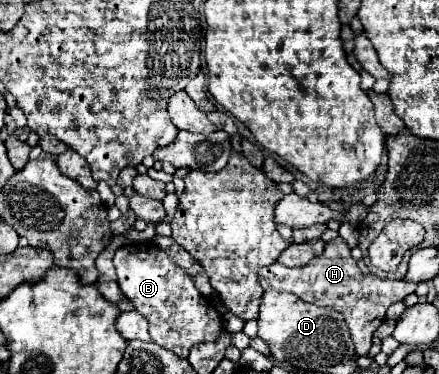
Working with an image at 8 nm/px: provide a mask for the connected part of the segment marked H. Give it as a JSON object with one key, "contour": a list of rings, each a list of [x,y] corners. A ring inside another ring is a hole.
{"contour":[[[341,237],[325,243],[325,253],[317,255],[301,269],[289,269],[289,267],[283,267],[281,263],[271,263],[267,267],[261,267],[257,277],[263,289],[285,289],[285,291],[295,293],[303,301],[341,311],[351,329],[355,349],[363,357],[369,355],[373,333],[385,321],[385,313],[389,305],[403,301],[407,295],[415,293],[417,289],[417,283],[411,283],[411,281],[403,281],[403,279],[389,281],[373,273],[361,273],[357,267],[357,261],[351,257],[351,247]]]}

